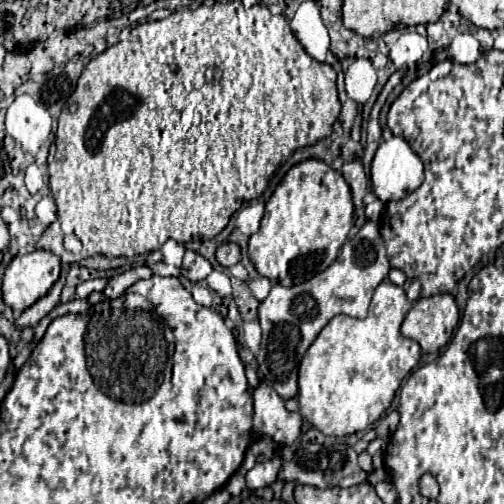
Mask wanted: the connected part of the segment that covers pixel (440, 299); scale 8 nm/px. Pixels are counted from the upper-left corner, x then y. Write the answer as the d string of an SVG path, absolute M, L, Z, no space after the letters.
M450 293L420 297L402 323L402 335L418 341L424 353L434 353L450 341L458 321L460 311Z

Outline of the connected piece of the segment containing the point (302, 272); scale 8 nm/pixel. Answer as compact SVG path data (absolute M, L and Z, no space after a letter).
M308 159L288 169L272 197L266 201L266 211L260 229L250 237L248 255L260 275L286 287L304 283L324 271L338 257L354 219L354 203L350 185L342 173L324 161Z

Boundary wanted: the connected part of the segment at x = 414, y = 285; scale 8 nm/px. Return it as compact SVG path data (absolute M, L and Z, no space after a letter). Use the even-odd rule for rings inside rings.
M406 279L403 289L411 302L416 301L420 297L421 285L418 279Z

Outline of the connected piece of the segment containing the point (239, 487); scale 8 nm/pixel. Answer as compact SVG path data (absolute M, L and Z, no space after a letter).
M234 475L234 477L228 481L226 489L228 489L228 493L230 493L232 497L238 497L238 495L240 495L240 493L246 489L246 481L244 481L244 475Z

